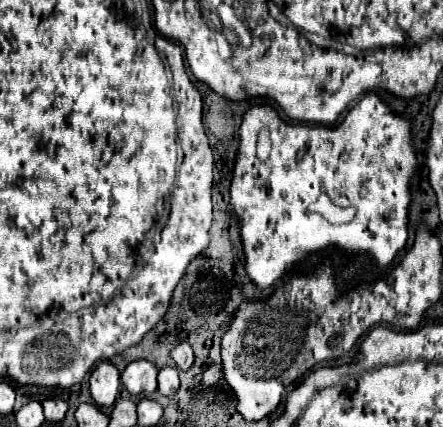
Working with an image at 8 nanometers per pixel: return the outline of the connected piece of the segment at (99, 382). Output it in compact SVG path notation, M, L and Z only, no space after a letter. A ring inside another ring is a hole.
M99 363L91 373L91 397L99 407L111 407L119 393L119 371L111 363Z

